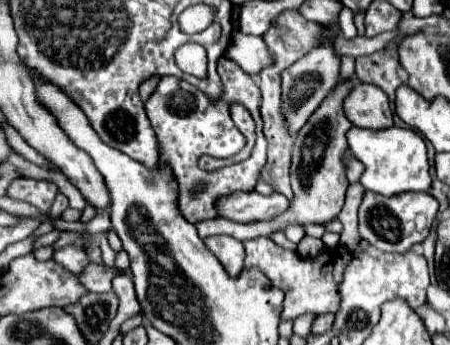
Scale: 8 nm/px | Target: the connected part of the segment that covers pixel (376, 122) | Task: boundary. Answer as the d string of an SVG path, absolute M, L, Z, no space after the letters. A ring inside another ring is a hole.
M355 84L343 102L343 110L349 122L359 128L381 130L393 124L389 98L375 84Z

